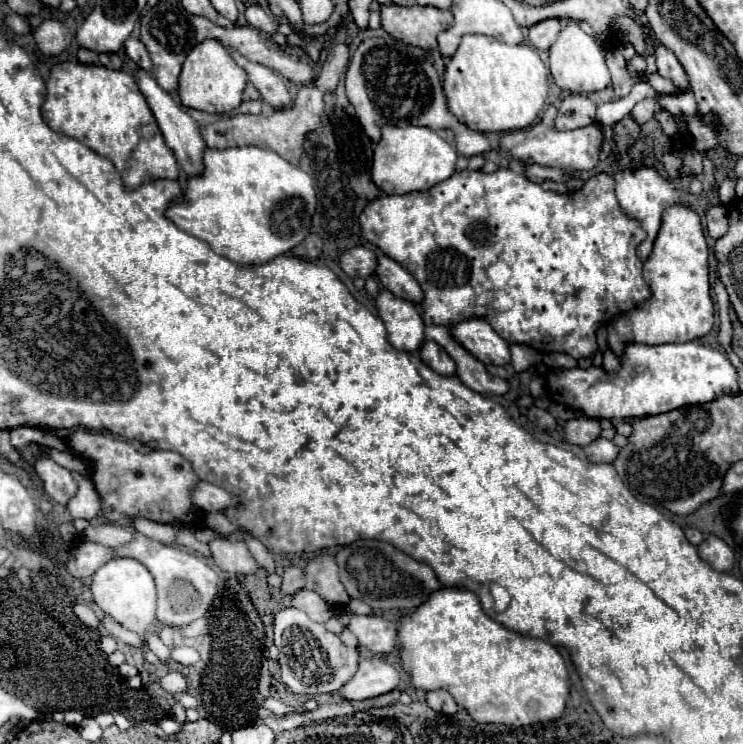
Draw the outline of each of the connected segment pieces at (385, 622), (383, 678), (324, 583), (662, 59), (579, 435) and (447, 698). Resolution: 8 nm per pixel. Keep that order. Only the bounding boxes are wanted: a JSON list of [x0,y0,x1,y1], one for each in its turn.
[[350,614,396,654],[340,658,400,700],[306,556,348,606],[654,44,688,90],[564,418,600,446],[426,690,458,714]]

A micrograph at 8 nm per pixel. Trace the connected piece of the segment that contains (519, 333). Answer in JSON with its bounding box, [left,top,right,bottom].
[360,168,650,360]

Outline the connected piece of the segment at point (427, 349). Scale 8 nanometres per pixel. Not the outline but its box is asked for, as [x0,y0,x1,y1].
[418,340,456,376]

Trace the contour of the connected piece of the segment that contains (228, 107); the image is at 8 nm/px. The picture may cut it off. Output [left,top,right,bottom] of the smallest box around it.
[178,40,246,114]

